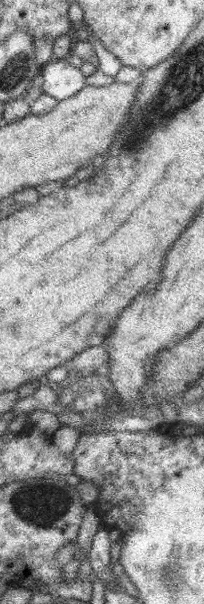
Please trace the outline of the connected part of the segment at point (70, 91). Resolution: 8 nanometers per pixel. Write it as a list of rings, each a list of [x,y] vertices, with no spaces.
[[[66,58],[41,65],[40,75],[43,76],[43,93],[57,100],[73,97],[87,86],[87,77]]]

